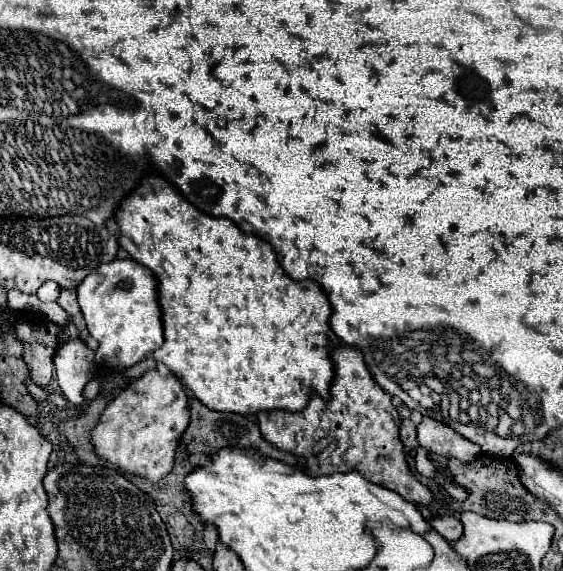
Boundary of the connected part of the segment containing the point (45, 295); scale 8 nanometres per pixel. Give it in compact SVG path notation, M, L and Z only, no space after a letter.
M54 281L44 283L44 285L36 291L36 295L38 295L40 301L56 301L56 299L58 299L58 293L60 293L60 287L58 287Z

